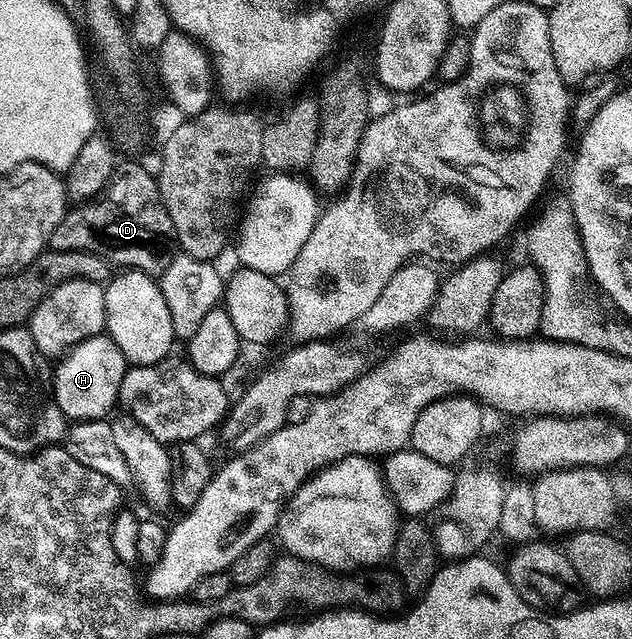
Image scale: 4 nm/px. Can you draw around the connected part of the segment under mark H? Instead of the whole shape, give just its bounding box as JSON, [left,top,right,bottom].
[51,336,127,422]

